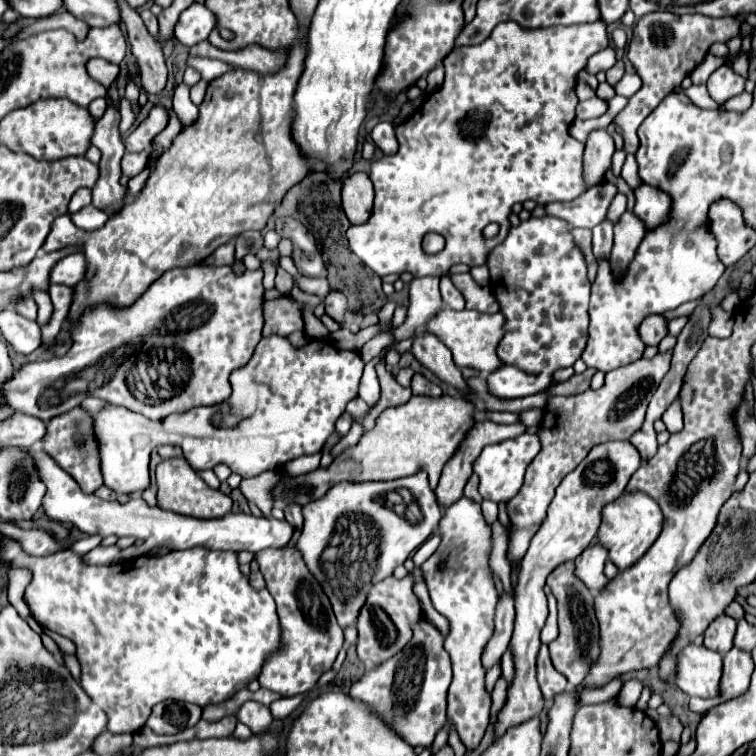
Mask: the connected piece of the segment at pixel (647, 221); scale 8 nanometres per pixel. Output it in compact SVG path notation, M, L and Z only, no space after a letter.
M640 185L636 191L636 205L634 213L636 217L646 225L646 231L654 231L658 225L668 223L670 211L672 211L672 197L656 187Z

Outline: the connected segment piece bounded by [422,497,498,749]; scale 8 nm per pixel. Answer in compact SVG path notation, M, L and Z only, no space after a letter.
M462 497L444 511L440 533L442 543L422 565L422 569L434 609L450 621L450 633L444 641L444 649L452 659L454 673L448 689L448 717L454 721L464 745L474 749L482 741L490 717L490 695L484 689L486 673L480 665L480 653L484 649L484 641L488 641L492 635L494 609L498 603L498 593L488 567L488 553L492 545L490 527L482 517L480 505Z

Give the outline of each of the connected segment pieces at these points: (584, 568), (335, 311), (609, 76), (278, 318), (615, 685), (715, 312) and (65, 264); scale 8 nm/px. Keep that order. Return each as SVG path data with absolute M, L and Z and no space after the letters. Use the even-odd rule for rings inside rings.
M600 543L588 545L588 549L584 549L584 553L574 561L576 577L580 577L588 589L600 591L608 583L604 575L606 559L608 559L608 551Z
M330 291L324 299L326 303L326 313L336 319L338 323L344 323L344 315L348 313L348 303L346 303L346 297L340 293L340 291Z
M620 59L620 61L616 61L616 63L606 71L606 81L614 87L622 77L624 77L624 61Z
M282 297L276 301L268 301L264 303L264 317L266 317L266 325L264 325L264 335L282 335L288 337L294 331L302 331L304 329L304 321L302 321L302 309L304 305Z
M614 679L614 681L610 681L608 685L604 685L604 687L600 687L600 689L584 689L578 697L580 697L580 705L596 705L596 703L604 703L604 701L608 701L608 699L612 699L618 691L620 691L620 687L622 687L622 681L618 681L618 679Z
M717 306L711 309L712 319L708 328L708 333L712 337L727 338L732 333L732 328L734 325L733 314L727 311L724 311L722 307ZM726 331L730 334L723 334Z
M74 253L74 255L68 255L64 259L60 259L52 271L50 271L50 283L62 283L62 285L76 285L82 277L84 277L84 271L86 271L86 263L84 263L84 257L80 253Z

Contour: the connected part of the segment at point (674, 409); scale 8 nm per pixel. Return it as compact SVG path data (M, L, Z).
M678 399L666 409L666 413L662 415L662 421L664 421L666 429L672 431L672 433L676 433L676 431L682 429L684 423L682 423L682 411L680 411L680 403L678 403Z

